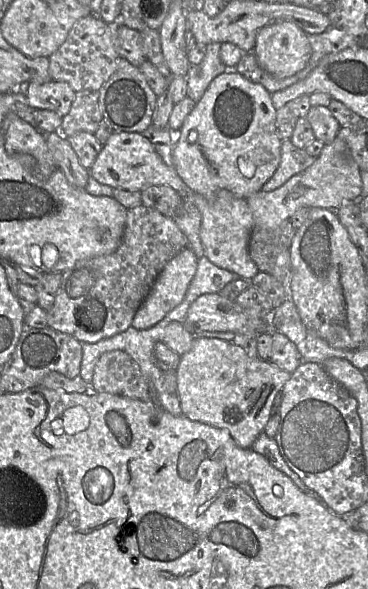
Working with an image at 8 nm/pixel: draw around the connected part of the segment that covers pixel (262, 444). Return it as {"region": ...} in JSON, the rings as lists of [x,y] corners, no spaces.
{"region":[[[261,433],[250,449],[262,455],[274,468],[289,477],[304,494],[316,499],[326,507],[323,499],[316,492],[306,487],[298,475],[288,467],[280,454],[275,438],[269,438],[266,434]]]}

